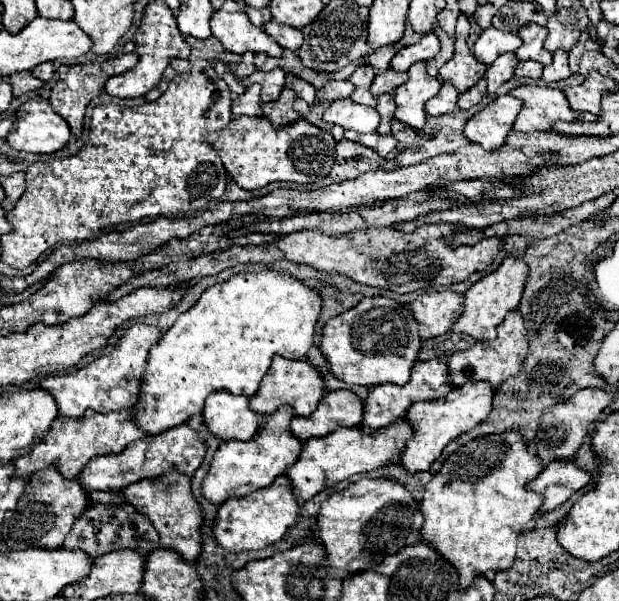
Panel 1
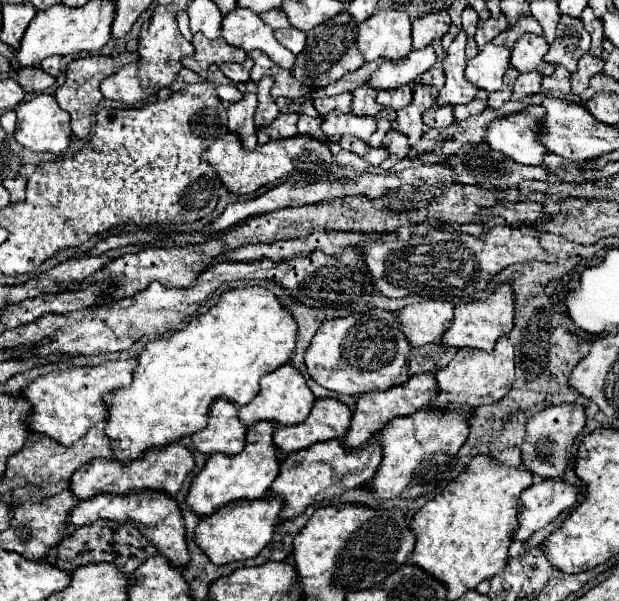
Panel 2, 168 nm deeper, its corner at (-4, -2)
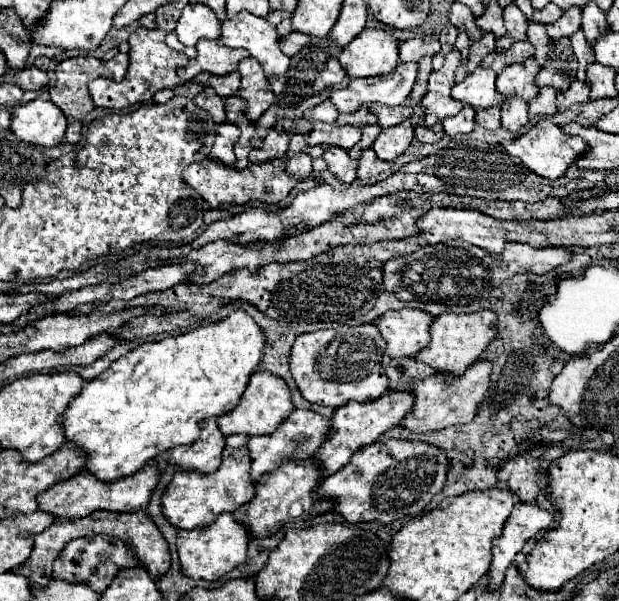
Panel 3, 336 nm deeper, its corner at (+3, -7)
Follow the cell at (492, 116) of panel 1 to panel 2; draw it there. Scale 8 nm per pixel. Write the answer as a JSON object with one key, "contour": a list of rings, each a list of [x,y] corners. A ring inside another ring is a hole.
{"contour":[[[529,105],[525,113],[511,115],[505,119],[495,119],[487,129],[487,143],[493,151],[509,155],[513,161],[523,165],[541,167],[543,155],[547,153],[545,145],[537,139],[539,121],[545,117],[541,105]]]}

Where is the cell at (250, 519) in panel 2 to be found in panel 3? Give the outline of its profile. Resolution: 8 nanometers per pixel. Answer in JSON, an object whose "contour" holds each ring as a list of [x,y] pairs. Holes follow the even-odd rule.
{"contour":[[[224,512],[212,522],[210,526],[204,528],[194,528],[194,530],[180,530],[178,532],[178,556],[180,564],[186,576],[190,578],[204,578],[204,580],[218,580],[220,576],[228,574],[236,566],[240,566],[246,560],[248,554],[248,542],[252,538],[252,532],[248,526],[238,524],[236,518],[232,518],[230,512]]]}

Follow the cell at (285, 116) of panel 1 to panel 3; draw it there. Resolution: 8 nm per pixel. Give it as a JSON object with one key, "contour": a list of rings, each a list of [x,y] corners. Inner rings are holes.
{"contour":[[[272,128],[268,132],[268,136],[264,138],[264,144],[262,148],[256,148],[248,154],[248,160],[252,164],[258,164],[258,162],[266,162],[266,160],[272,160],[272,158],[280,158],[286,154],[288,150],[288,142],[290,142],[290,134],[288,132],[278,132],[276,128]]]}

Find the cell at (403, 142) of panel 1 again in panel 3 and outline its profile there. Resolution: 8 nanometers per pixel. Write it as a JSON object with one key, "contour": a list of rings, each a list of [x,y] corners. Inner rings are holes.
{"contour":[[[366,148],[360,156],[360,166],[358,166],[358,178],[362,182],[374,182],[374,178],[378,178],[382,172],[386,172],[392,166],[392,162],[380,160],[374,154],[374,148]]]}

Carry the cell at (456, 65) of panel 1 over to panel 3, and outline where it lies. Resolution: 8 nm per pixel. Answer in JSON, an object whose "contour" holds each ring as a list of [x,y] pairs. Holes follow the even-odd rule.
{"contour":[[[454,48],[446,54],[444,66],[432,72],[428,78],[428,94],[422,98],[422,106],[426,110],[426,115],[436,114],[438,121],[442,121],[446,116],[454,116],[464,108],[462,102],[450,96],[450,88],[454,86],[454,70],[458,64],[460,52]]]}

